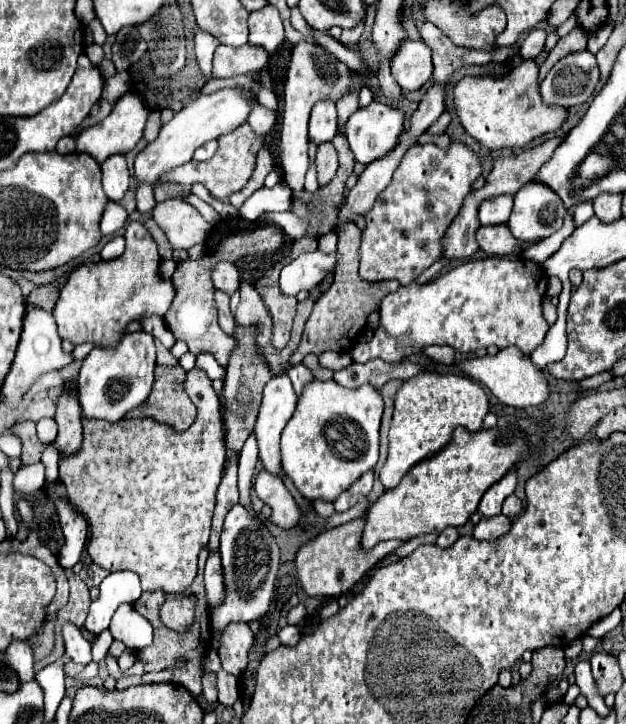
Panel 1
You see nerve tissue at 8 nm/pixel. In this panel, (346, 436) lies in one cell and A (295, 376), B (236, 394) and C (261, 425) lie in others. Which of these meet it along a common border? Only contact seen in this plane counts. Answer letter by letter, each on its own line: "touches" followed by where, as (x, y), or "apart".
A: touches (304, 386)
B: apart
C: touches (281, 433)

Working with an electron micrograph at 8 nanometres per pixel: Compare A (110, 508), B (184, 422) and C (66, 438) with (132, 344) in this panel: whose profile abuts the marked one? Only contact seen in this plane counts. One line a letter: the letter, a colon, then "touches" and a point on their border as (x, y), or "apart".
A: touches (101, 419)
B: touches (149, 393)
C: touches (78, 402)

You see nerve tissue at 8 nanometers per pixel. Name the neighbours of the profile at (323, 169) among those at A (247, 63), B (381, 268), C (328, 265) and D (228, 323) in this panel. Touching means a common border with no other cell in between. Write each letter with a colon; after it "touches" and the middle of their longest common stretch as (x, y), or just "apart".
A: apart
B: apart
C: apart
D: apart

